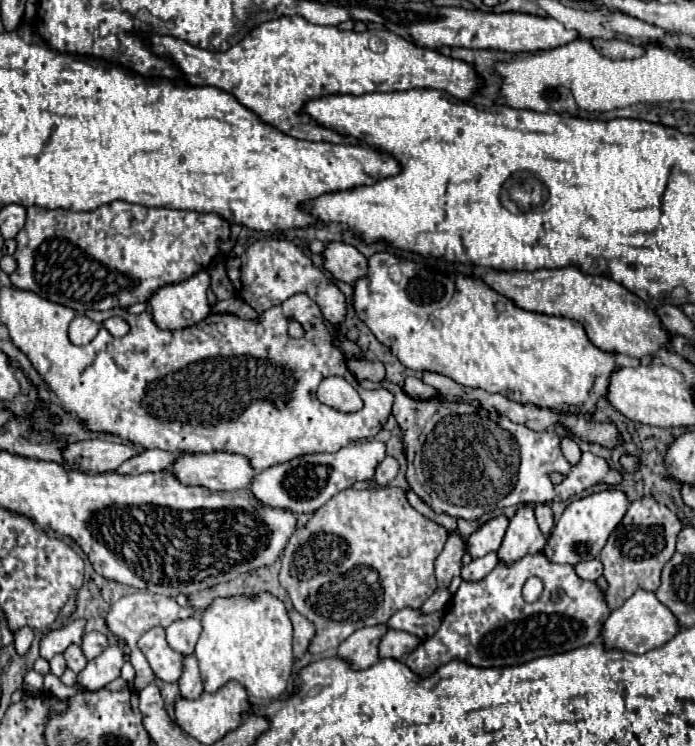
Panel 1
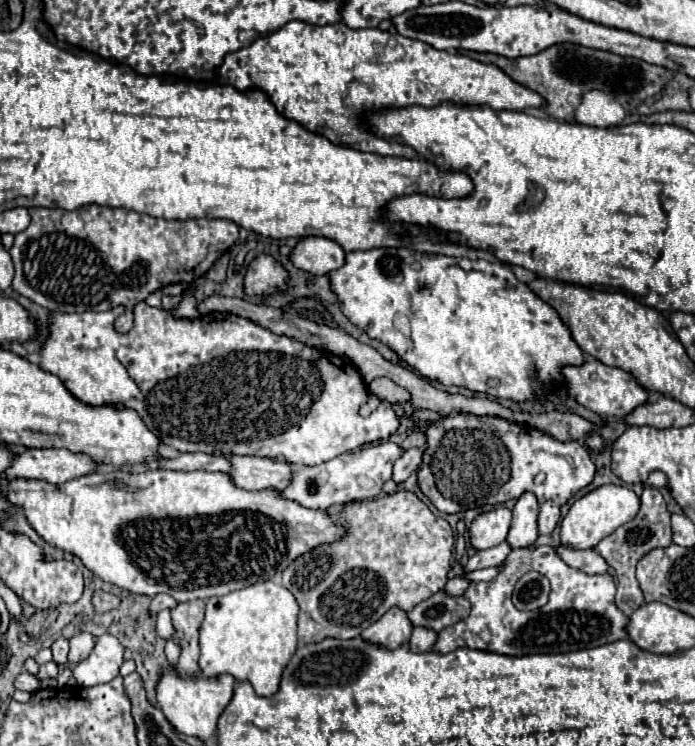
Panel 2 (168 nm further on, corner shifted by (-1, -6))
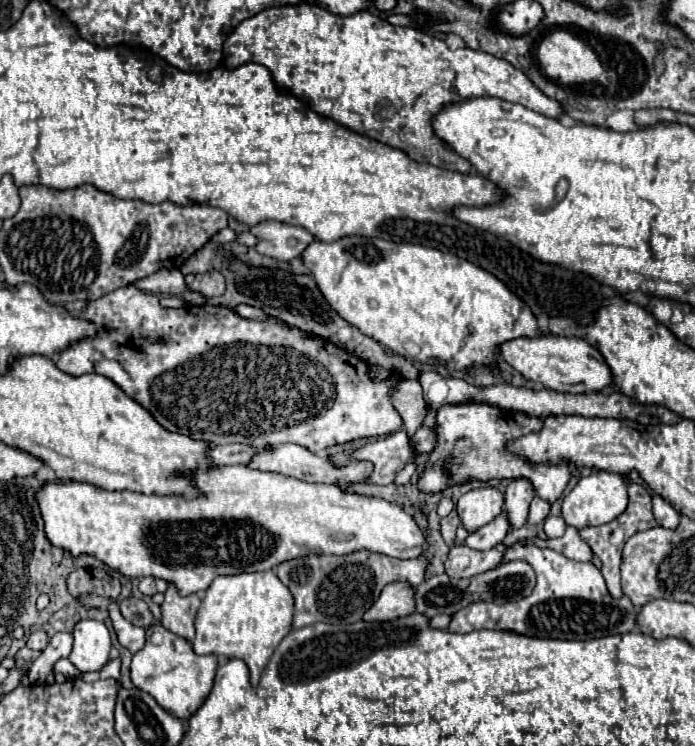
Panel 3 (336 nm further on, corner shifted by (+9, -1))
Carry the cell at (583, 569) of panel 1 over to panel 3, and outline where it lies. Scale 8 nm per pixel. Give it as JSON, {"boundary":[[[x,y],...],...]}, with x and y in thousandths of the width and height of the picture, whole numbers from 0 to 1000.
{"boundary":[[[814,706],[814,714],[803,723],[765,723],[768,731],[777,733],[791,733],[803,741],[809,741],[812,747],[823,749],[823,752],[849,752],[852,749],[852,736],[837,725],[837,720],[832,717],[829,706]]]}

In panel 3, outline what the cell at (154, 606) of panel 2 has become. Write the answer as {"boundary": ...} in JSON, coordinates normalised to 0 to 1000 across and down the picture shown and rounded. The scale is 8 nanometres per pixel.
{"boundary":[[[204,773],[200,779],[200,792],[212,799],[220,799],[222,795],[236,795],[242,782],[227,773]]]}

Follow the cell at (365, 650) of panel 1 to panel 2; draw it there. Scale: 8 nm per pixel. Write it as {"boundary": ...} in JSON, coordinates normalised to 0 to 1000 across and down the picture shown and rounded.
{"boundary":[[[561,815],[544,834],[532,836],[521,845],[518,855],[538,866],[550,866],[553,871],[570,871],[581,858],[593,850],[593,836],[576,815]]]}

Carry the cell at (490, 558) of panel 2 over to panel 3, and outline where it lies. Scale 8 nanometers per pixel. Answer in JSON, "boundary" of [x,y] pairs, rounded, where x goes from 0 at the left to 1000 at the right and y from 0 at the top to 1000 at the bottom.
{"boundary":[[[722,685],[722,688],[719,688],[714,696],[708,696],[702,704],[696,704],[696,706],[691,706],[688,712],[676,714],[676,717],[671,720],[671,731],[679,733],[679,736],[691,736],[691,739],[708,736],[711,731],[717,731],[717,728],[725,725],[731,709],[734,709],[731,688]]]}

